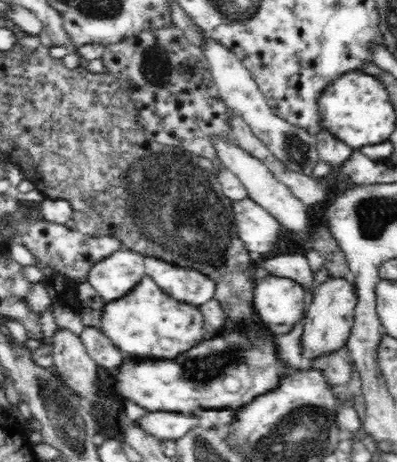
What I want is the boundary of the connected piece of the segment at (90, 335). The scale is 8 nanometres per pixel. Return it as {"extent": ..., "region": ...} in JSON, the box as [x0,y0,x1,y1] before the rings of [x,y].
{"extent":[78,326,123,373],"region":[[[85,326],[82,332],[78,333],[83,340],[88,355],[97,365],[106,368],[109,373],[123,360],[123,355],[119,349],[111,342],[101,330],[97,327]]]}

